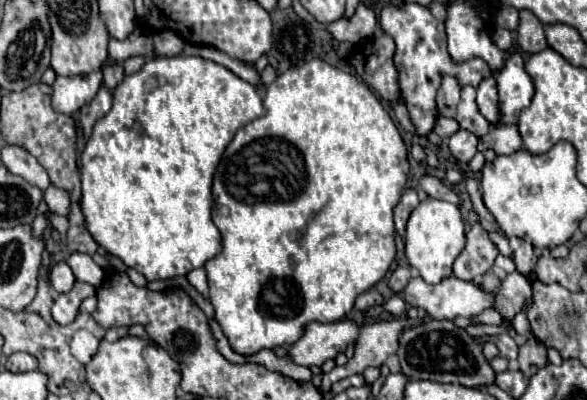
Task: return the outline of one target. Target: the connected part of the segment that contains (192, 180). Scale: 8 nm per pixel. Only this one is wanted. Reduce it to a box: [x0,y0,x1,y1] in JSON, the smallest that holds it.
[81,56,265,282]

